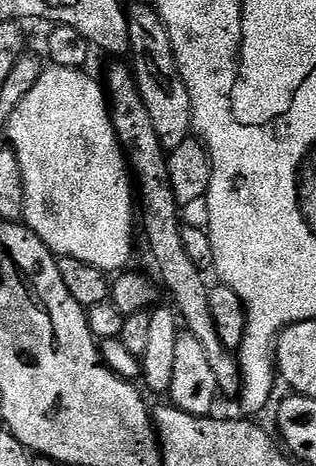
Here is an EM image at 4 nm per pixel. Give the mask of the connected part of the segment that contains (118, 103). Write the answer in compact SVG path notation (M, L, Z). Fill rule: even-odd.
M113 63L105 81L103 80L103 88L107 94L109 118L113 120L117 143L121 147L131 184L135 190L135 209L139 214L139 229L140 232L141 229L145 232L145 245L149 248L149 257L153 260L154 267L157 268L156 280L164 292L165 289L169 292L169 297L173 300L172 308L184 332L193 336L199 347L203 347L203 352L207 355L207 363L215 373L218 390L224 396L226 393L232 399L236 398L241 391L239 361L230 350L223 347L223 343L219 343L219 335L216 334L214 320L211 319L207 285L201 282L202 270L191 263L191 259L187 259L187 251L183 251L182 210L175 199L175 191L171 191L167 150L155 135L155 125L151 123L151 115L147 115L147 107L141 98L132 68L128 64L121 64L125 63Z

